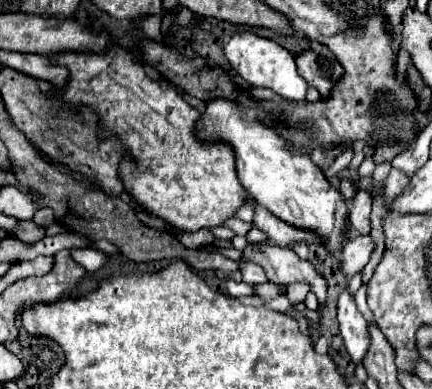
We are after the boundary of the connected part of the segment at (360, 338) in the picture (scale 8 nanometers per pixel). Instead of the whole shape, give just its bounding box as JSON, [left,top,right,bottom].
[337,290,369,364]

